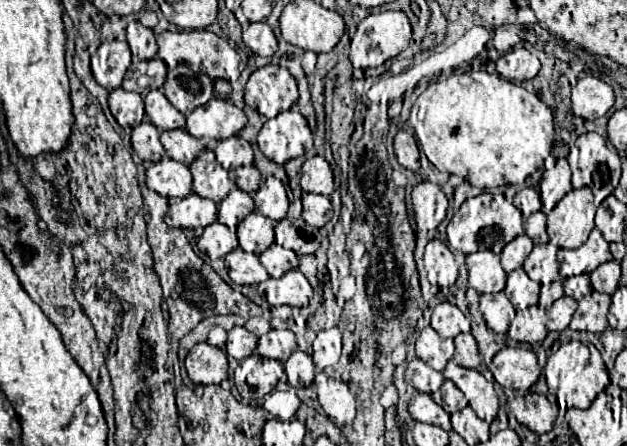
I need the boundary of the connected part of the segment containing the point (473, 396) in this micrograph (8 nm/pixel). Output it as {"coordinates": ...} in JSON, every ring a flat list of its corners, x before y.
{"coordinates":[[449,361,443,369,443,375,465,393,465,397,469,399,469,407,479,419,491,423,497,417,499,397,493,389,493,383,489,383,477,369,467,369,457,365,455,361]]}

